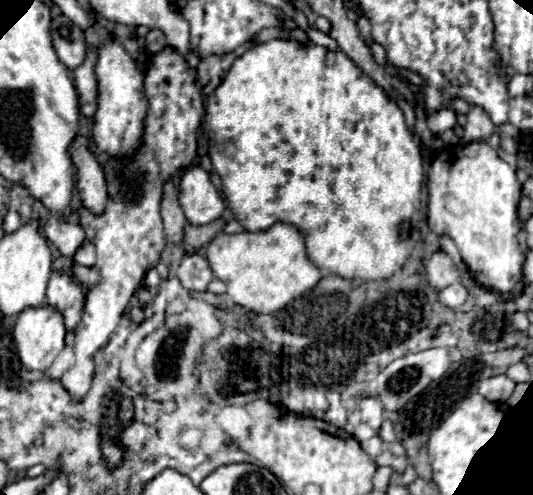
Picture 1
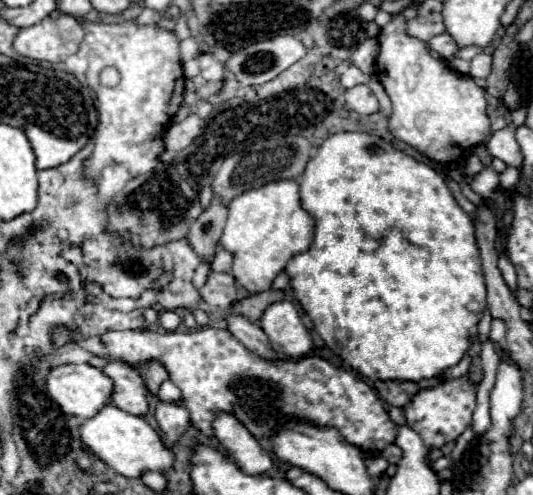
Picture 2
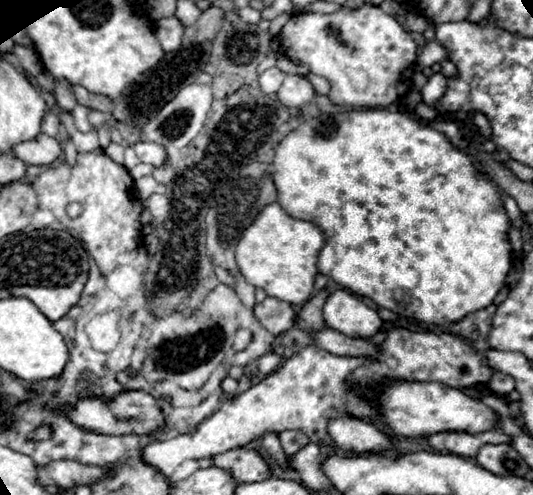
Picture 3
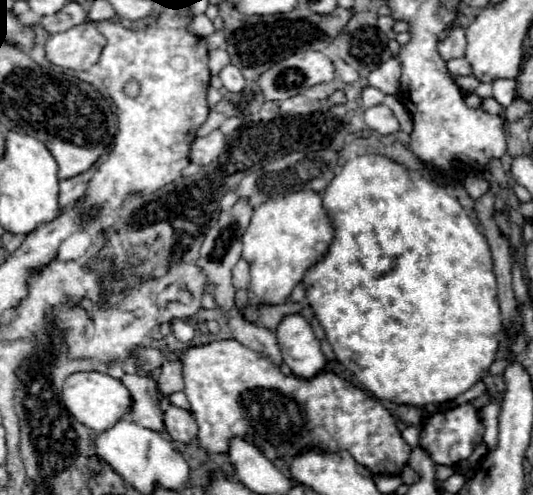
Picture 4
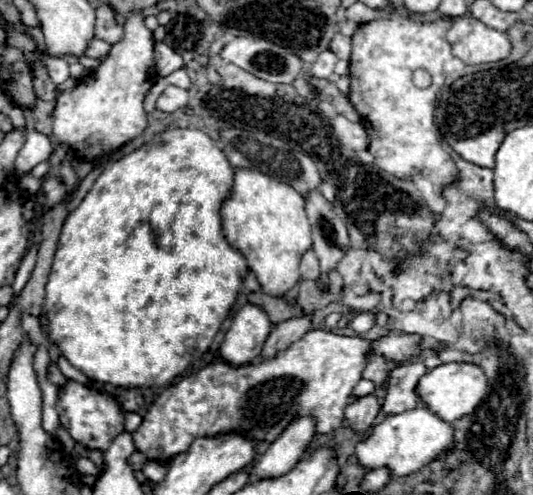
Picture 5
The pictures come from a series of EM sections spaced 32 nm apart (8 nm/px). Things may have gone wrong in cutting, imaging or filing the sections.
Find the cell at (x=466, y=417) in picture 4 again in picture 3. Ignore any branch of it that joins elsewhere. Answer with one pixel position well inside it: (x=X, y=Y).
(x=526, y=321)

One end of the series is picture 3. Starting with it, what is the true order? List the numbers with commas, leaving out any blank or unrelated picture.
3, 1, 2, 5, 4

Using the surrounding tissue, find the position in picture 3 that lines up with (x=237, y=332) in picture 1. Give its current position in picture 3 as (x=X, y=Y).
(x=215, y=278)

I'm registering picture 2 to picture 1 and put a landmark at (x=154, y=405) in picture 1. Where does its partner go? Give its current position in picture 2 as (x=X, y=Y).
(x=80, y=253)

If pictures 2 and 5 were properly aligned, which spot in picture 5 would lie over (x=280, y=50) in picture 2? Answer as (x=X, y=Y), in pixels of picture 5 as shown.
(x=249, y=51)

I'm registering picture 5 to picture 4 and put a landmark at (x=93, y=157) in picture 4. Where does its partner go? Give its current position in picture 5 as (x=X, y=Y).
(x=459, y=147)

